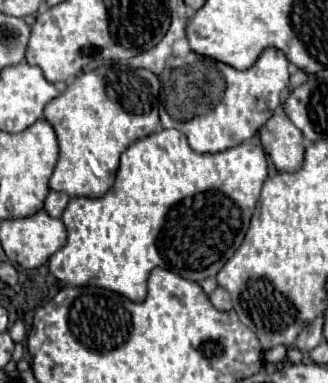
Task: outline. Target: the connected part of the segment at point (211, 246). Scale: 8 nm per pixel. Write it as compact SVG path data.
M163 129L135 141L123 155L113 189L101 199L73 197L63 213L67 227L67 245L49 259L49 271L67 285L93 285L115 291L129 301L141 303L147 295L147 277L151 269L163 267L185 279L201 283L219 273L219 269L239 249L251 215L255 211L269 165L265 151L243 143L221 153L195 153L187 137L177 129Z

